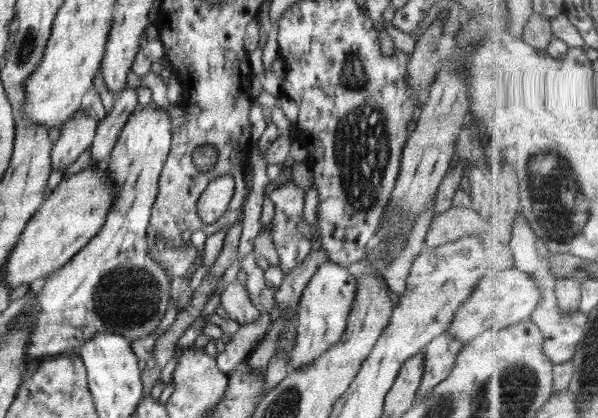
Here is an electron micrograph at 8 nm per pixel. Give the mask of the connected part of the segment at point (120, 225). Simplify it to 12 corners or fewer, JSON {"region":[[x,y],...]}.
{"region":[[152,102],[106,163],[100,231],[32,305],[28,363],[94,333],[147,337],[170,304],[148,254],[171,150]]}

